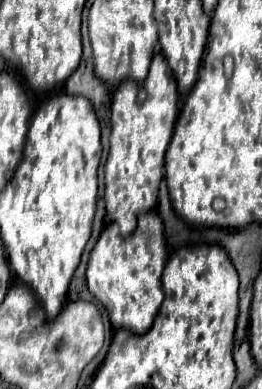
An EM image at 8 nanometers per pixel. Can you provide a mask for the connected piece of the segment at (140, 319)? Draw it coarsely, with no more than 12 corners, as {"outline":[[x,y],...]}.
{"outline":[[163,222],[101,232],[87,288],[113,328],[145,334],[163,302]]}

